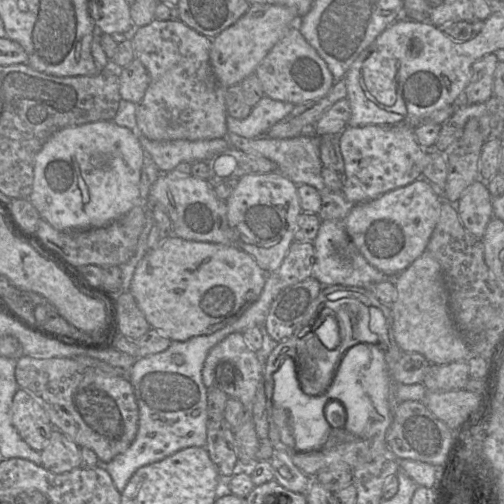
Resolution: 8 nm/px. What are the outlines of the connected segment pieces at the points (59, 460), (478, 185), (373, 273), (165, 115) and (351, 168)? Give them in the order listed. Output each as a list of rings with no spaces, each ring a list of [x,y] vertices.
[[[53,429],[40,455],[41,466],[52,473],[65,473],[82,466],[80,447],[57,429]]]
[[[481,179],[476,180],[465,190],[460,199],[456,203],[453,203],[464,227],[478,238],[484,236],[487,225],[494,217],[492,196],[486,182]]]
[[[322,220],[313,244],[315,261],[312,267],[312,276],[323,286],[340,284],[361,287],[391,279],[365,259],[349,237],[341,220]]]
[[[158,20],[135,27],[130,34],[135,58],[147,69],[150,83],[144,97],[137,104],[137,132],[153,141],[211,140],[224,138],[228,132],[224,87],[217,79],[210,63],[212,40],[187,26],[181,20]]]
[[[409,125],[346,126],[339,134],[344,161],[342,194],[352,205],[378,198],[422,177],[427,164],[427,149],[421,147]]]

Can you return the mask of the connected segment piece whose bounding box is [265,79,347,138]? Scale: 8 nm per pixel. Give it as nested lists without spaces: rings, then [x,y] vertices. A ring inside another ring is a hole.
[[[344,79],[335,80],[325,95],[303,104],[295,105],[282,120],[270,127],[265,136],[270,138],[292,138],[308,133],[315,122],[337,101],[347,97]]]

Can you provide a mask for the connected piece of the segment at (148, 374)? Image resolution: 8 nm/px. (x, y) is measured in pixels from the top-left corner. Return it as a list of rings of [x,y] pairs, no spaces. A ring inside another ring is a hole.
[[[268,272],[260,296],[235,322],[209,335],[195,336],[186,341],[172,341],[165,351],[136,359],[135,364],[128,371],[128,378],[134,388],[139,408],[138,431],[128,449],[104,465],[105,470],[110,474],[115,487],[120,493],[124,491],[128,481],[140,467],[160,461],[187,447],[206,448],[209,418],[207,411],[207,387],[202,381],[202,370],[206,357],[209,351],[229,334],[234,332],[243,333],[248,328],[263,326],[272,302],[284,288],[284,282],[280,279],[278,273]],[[175,354],[180,354],[184,358],[182,365],[177,365],[173,361]]]

